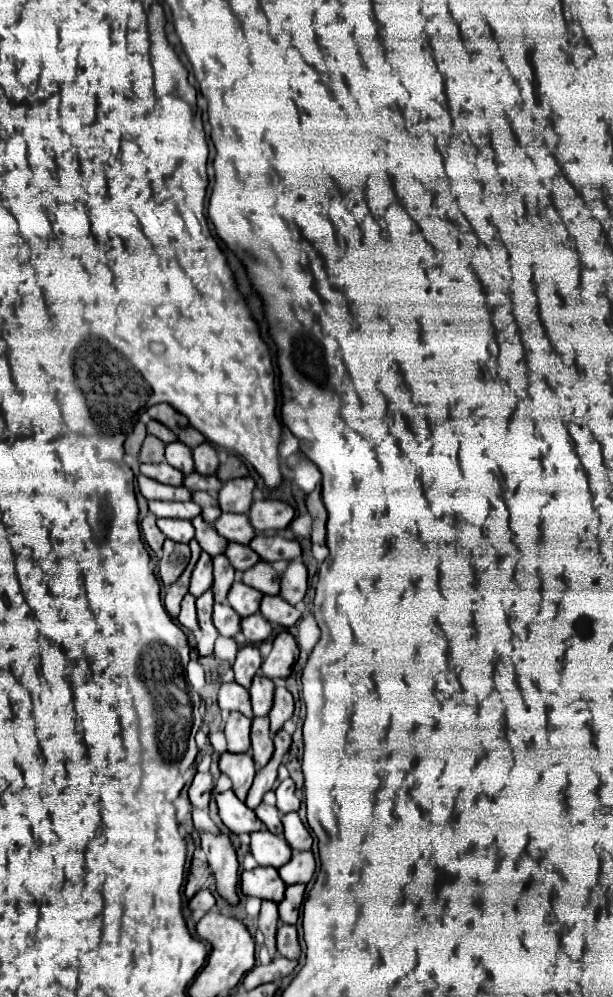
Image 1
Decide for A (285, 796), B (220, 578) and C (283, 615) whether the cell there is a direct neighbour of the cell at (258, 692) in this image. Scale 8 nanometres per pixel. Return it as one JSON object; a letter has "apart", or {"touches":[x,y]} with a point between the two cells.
{"A":"apart","B":"apart","C":"apart"}

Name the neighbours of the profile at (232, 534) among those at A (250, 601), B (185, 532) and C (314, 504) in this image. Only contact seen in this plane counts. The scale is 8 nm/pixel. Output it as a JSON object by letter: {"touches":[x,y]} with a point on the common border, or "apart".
{"A":"apart","B":"apart","C":"apart"}

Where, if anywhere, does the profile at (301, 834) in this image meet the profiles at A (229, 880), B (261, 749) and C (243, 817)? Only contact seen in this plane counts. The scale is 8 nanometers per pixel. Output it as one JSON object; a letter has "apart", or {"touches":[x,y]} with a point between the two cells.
{"A":"apart","B":"apart","C":"apart"}

